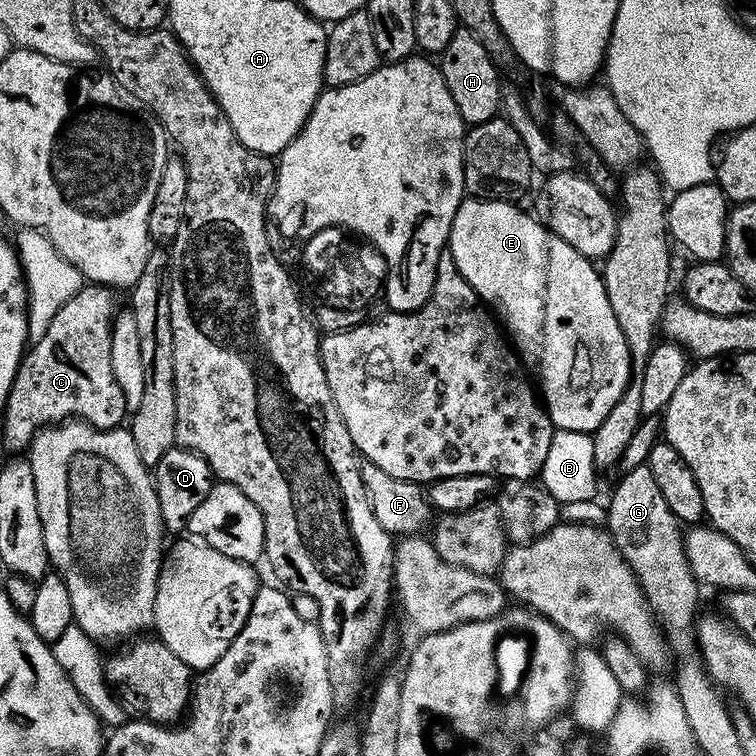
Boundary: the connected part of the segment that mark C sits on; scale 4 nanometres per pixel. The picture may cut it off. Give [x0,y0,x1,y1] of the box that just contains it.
[2,286,129,454]

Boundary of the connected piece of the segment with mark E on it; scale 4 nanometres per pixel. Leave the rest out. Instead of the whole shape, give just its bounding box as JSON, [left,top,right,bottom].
[447,198,634,434]

